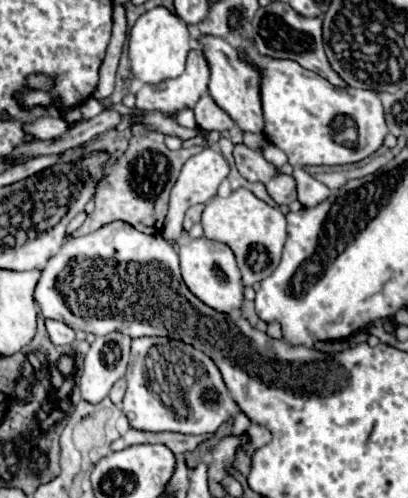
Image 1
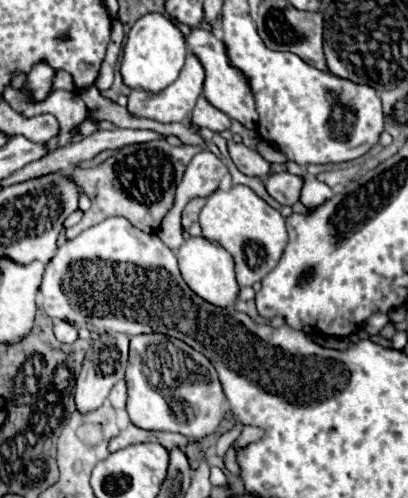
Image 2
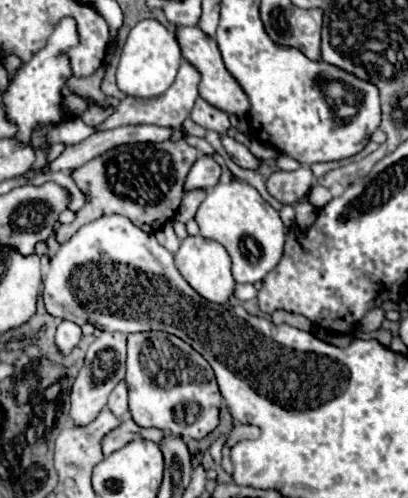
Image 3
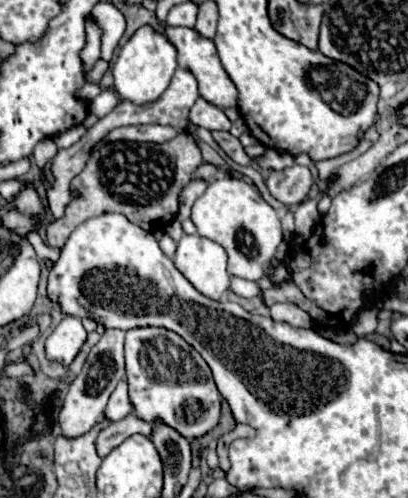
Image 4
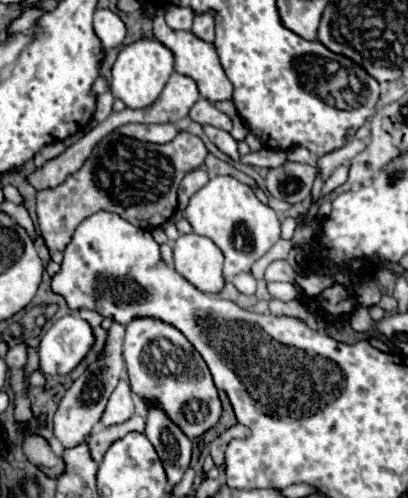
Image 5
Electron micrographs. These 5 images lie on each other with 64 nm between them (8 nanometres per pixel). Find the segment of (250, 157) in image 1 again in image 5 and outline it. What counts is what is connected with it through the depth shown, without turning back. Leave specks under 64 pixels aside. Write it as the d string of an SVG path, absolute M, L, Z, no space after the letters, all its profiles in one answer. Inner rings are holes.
M204 126L204 132L208 134L208 138L210 138L224 154L228 154L234 162L240 162L238 140L234 140L226 130L220 130L220 128L214 128L214 126Z

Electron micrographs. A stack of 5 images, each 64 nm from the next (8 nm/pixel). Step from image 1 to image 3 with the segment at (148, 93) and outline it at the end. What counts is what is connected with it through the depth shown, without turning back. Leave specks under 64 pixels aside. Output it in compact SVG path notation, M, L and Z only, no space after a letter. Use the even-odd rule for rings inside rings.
M184 60L174 84L164 94L154 96L152 100L140 100L134 96L126 96L122 104L116 108L116 112L98 126L98 130L108 130L116 126L126 126L126 124L156 124L156 126L168 126L168 128L178 130L192 112L192 104L198 98L198 84L200 84L200 72L196 72L196 68L192 68L192 64Z

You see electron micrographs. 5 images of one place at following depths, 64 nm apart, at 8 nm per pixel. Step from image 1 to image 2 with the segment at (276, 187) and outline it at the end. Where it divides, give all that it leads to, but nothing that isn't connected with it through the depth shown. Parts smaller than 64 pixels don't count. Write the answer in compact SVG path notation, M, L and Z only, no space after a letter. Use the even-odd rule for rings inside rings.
M280 172L280 174L270 174L266 178L266 190L268 194L280 202L292 206L300 198L300 188L302 188L302 178L294 176L290 172Z

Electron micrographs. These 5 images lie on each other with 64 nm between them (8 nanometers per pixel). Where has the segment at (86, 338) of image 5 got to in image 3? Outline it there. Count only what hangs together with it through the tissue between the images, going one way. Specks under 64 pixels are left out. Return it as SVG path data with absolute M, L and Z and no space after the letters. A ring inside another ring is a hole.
M62 320L60 326L56 328L56 344L58 344L58 348L64 350L64 352L72 350L72 348L80 342L80 338L82 338L82 330L80 330L80 326L74 324L74 322Z

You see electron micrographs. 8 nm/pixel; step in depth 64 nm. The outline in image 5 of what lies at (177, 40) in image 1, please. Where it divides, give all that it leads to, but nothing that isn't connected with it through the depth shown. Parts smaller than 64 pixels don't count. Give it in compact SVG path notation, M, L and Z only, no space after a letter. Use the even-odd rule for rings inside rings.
M140 38L120 50L120 54L112 66L110 90L128 108L146 108L160 96L160 92L164 90L164 84L168 82L172 72L174 72L172 50L164 48L164 44L160 44L160 40L156 40L156 38Z

